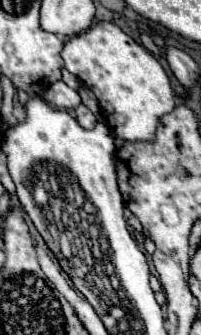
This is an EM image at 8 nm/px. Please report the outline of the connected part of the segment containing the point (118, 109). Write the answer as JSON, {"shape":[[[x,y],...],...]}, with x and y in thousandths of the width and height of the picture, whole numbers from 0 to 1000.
{"shape":[[[483,66],[423,101],[333,119],[303,167],[323,203],[473,281],[552,394],[602,418],[761,412],[791,352],[871,322],[861,269],[801,191],[562,66]]]}

